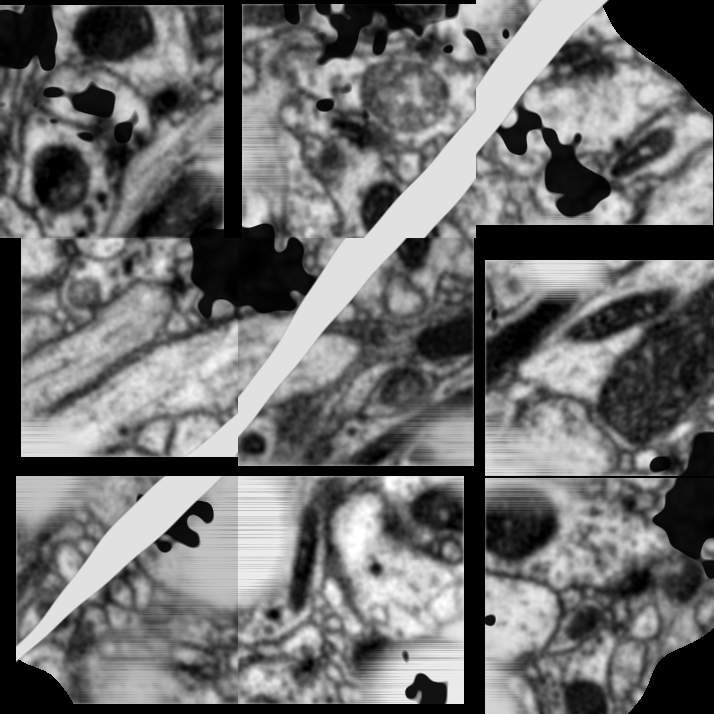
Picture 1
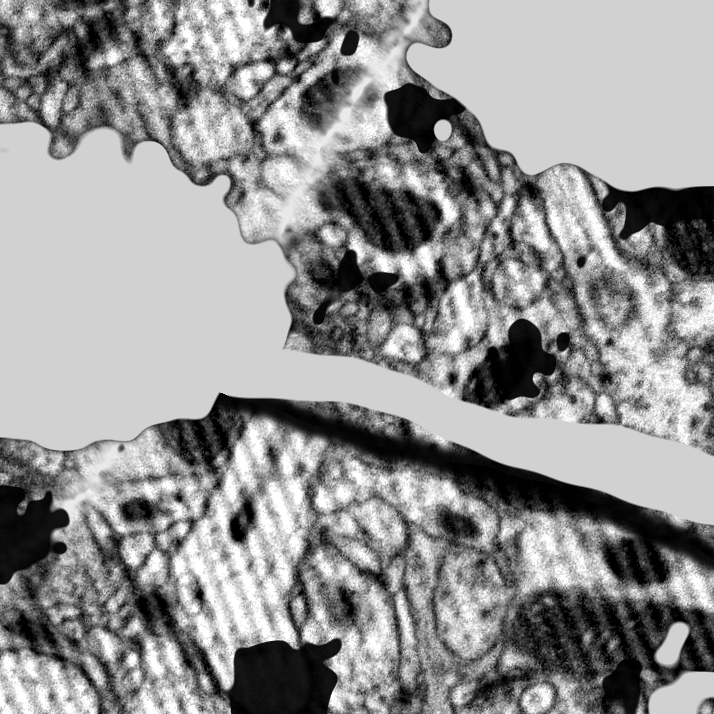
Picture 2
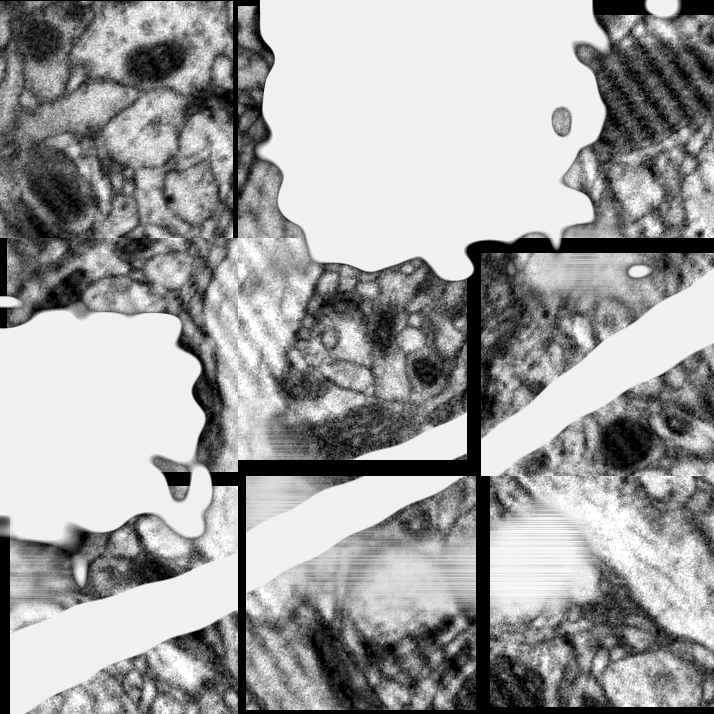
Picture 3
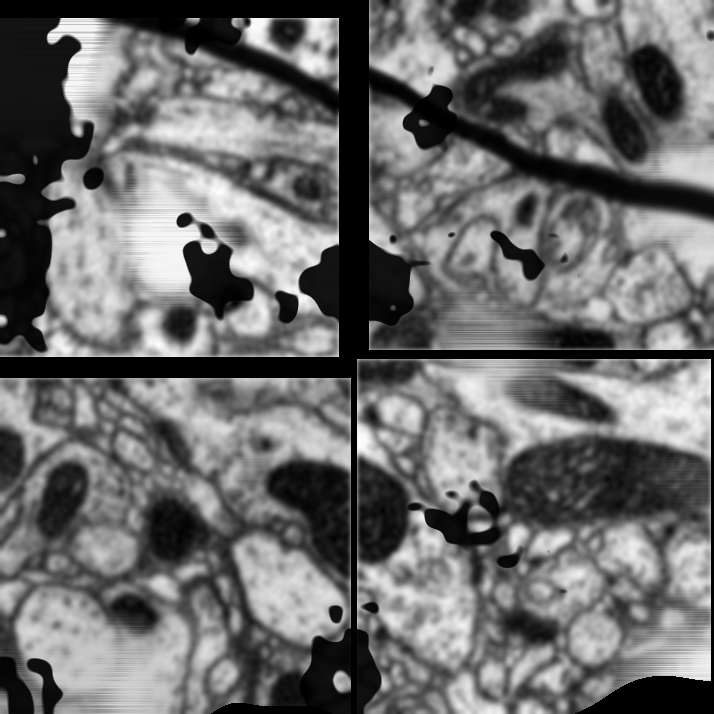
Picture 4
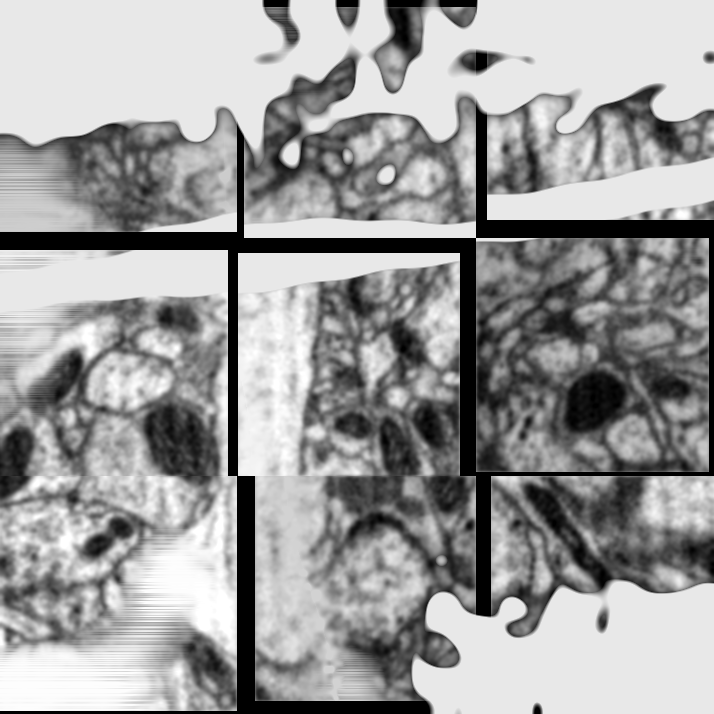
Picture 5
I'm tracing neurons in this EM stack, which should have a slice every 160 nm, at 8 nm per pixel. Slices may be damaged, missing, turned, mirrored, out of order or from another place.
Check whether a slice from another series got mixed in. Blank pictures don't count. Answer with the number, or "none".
none

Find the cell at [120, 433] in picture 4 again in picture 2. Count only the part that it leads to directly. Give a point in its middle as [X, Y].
[133, 551]

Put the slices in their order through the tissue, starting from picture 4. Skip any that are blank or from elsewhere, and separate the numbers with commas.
4, 1, 2, 5, 3

